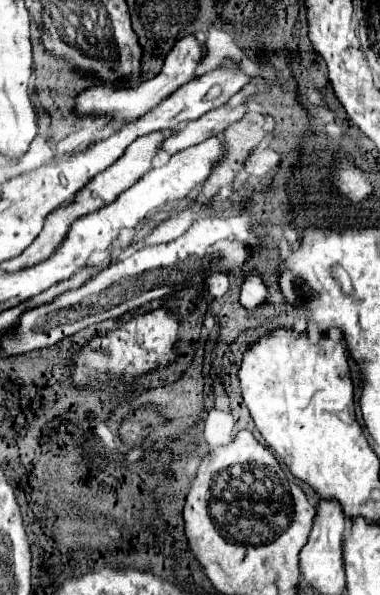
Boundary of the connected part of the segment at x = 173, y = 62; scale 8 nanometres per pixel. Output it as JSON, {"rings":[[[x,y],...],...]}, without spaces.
{"rings":[[[185,35],[169,51],[169,55],[165,57],[165,65],[155,79],[147,79],[139,87],[131,87],[131,89],[113,89],[113,87],[105,87],[105,85],[87,87],[75,97],[75,113],[77,115],[97,115],[99,113],[99,115],[109,115],[111,121],[115,121],[115,123],[133,123],[139,117],[147,115],[163,99],[173,95],[173,91],[177,91],[177,87],[189,83],[195,77],[195,71],[201,65],[203,57],[205,57],[205,51],[203,51],[201,41],[195,35]]]}

